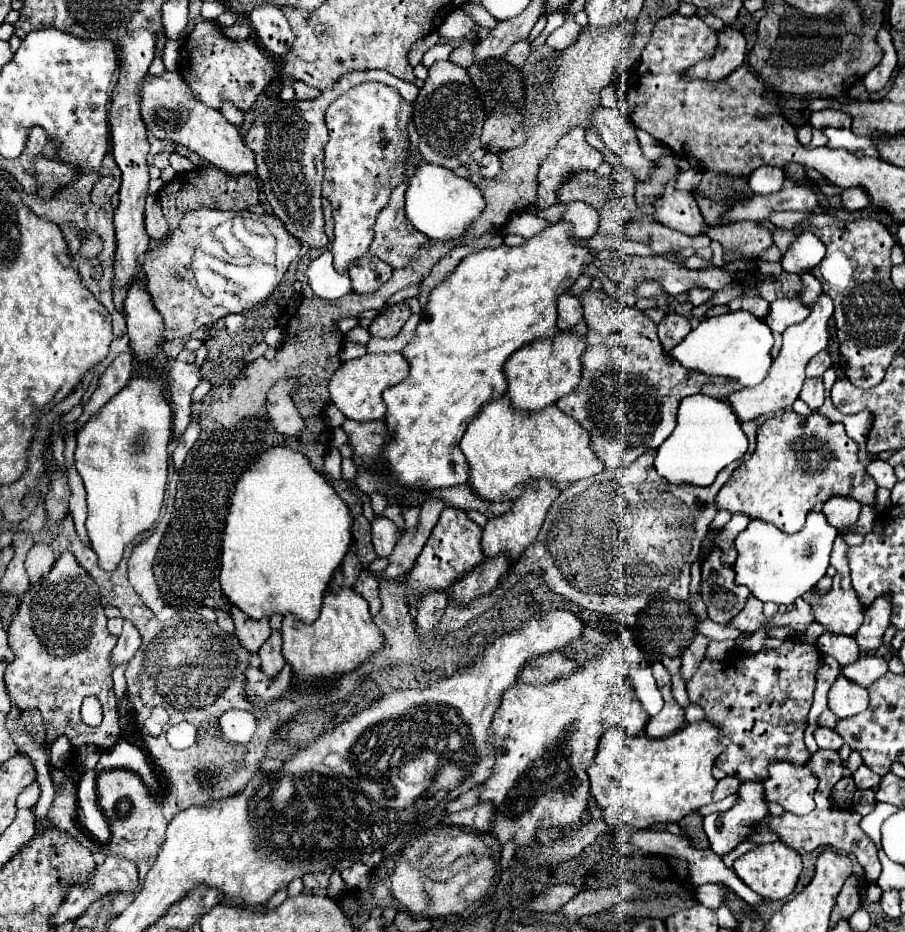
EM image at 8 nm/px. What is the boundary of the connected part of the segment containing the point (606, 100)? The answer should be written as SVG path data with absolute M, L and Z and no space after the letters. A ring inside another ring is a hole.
M612 83L599 92L601 106L605 106L605 108L621 108L621 98L619 98L616 89L616 84Z

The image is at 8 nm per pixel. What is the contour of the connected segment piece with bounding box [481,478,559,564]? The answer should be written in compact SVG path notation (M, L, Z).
M543 478L531 482L529 486L525 486L523 496L513 502L511 512L507 512L503 516L497 516L497 518L491 518L487 522L487 526L483 528L483 538L481 538L483 554L487 558L495 558L501 552L505 552L507 558L511 560L511 564L513 564L527 550L527 546L535 542L535 538L537 538L537 534L541 530L541 524L545 520L545 514L547 514L549 506L555 502L557 496L559 496L559 490L555 490L555 486L551 486Z

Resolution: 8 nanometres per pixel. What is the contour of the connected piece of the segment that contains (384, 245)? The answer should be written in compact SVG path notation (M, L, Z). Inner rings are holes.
M405 180L401 186L397 186L397 188L393 190L387 208L383 208L381 214L377 216L375 238L373 238L371 248L369 248L369 254L371 254L371 256L383 260L385 264L389 264L389 266L393 266L393 268L405 268L413 258L417 258L417 250L429 242L429 238L427 238L425 234L421 234L419 230L415 230L415 228L411 226L411 222L405 218L403 206L405 206L405 188L407 188L407 182L409 182L409 180Z

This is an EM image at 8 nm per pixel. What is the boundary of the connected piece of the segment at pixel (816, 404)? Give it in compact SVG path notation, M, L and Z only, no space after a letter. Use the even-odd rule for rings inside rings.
M805 378L805 386L799 394L799 398L813 410L821 408L821 404L825 402L825 388L823 388L823 378Z

